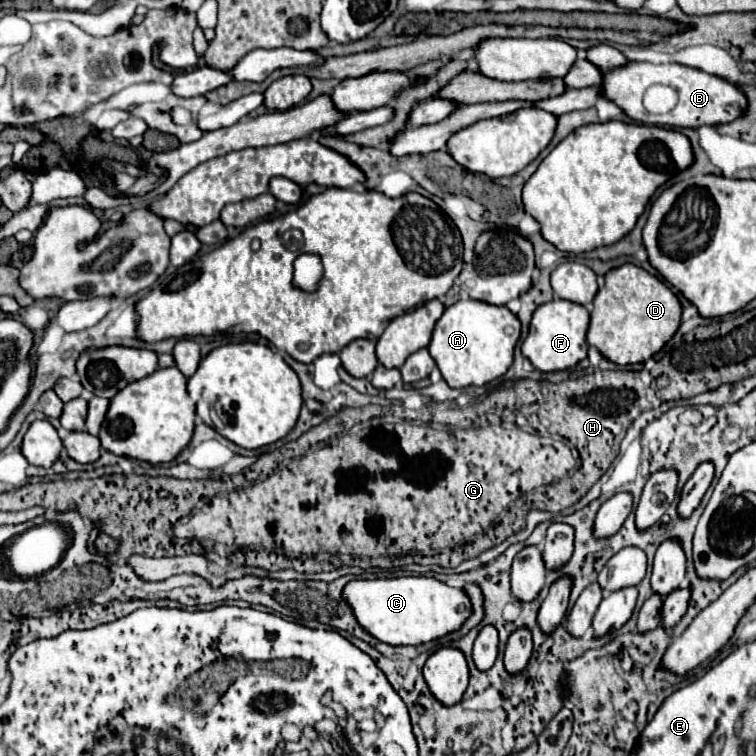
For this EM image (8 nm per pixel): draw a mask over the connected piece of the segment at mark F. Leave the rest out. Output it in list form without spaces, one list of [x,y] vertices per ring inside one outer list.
[[[555,297],[545,305],[539,305],[533,313],[529,333],[521,343],[523,355],[533,363],[539,371],[561,371],[577,365],[587,357],[587,329],[589,329],[589,311],[573,301],[565,301]]]

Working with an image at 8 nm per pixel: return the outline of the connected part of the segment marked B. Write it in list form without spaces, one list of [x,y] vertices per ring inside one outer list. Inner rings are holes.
[[[627,63],[621,65],[621,69],[607,69],[603,71],[603,79],[601,79],[601,97],[615,103],[629,119],[637,121],[637,123],[645,123],[645,125],[667,125],[667,127],[699,127],[699,125],[717,125],[717,123],[727,123],[733,121],[735,117],[741,115],[741,111],[747,107],[747,99],[745,95],[729,81],[693,69],[693,67],[685,67],[679,63],[665,63],[665,65],[653,65],[653,63]],[[651,85],[669,85],[677,91],[679,101],[675,105],[673,111],[665,113],[665,115],[653,115],[649,111],[645,111],[641,99],[643,93],[651,87]]]

